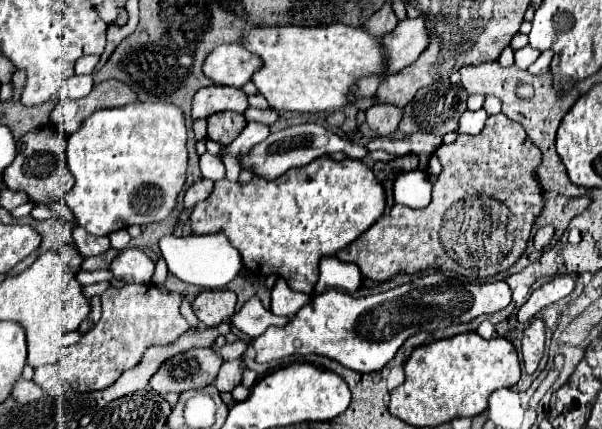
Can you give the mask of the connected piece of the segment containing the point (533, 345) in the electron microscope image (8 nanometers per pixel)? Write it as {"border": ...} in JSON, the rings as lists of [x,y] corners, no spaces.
{"border":[[[534,318],[522,336],[522,364],[528,374],[534,374],[544,352],[544,322]]]}

